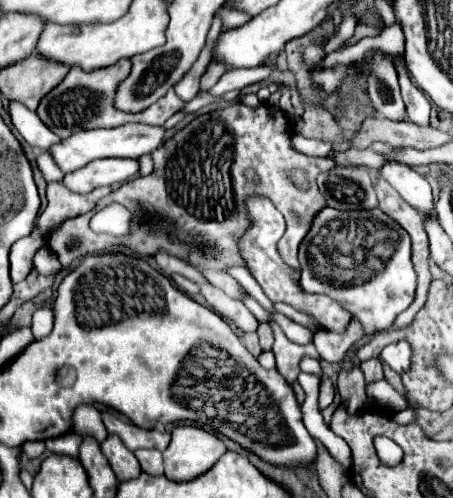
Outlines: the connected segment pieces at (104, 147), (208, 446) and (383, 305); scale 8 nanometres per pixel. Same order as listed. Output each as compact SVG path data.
M126 123L120 127L112 127L112 129L96 129L96 131L74 133L72 137L68 137L68 141L54 145L50 149L50 153L64 173L74 173L94 159L104 159L104 157L138 159L142 155L150 155L162 143L164 143L164 127L152 127L152 125L142 125L142 123Z
M178 425L164 451L164 475L172 481L190 481L206 473L226 451L214 433L196 425Z
M332 207L322 209L308 231L308 237L300 243L298 253L302 275L300 275L300 289L304 293L326 293L328 297L338 299L354 317L360 319L366 333L378 333L388 329L396 315L408 309L416 295L416 271L410 259L410 235L390 219L382 209L370 211L336 211Z

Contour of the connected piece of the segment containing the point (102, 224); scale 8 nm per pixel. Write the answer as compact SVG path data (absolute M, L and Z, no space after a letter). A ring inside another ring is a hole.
M112 203L98 211L90 219L90 227L96 233L110 233L110 235L124 235L130 229L130 211L118 203Z

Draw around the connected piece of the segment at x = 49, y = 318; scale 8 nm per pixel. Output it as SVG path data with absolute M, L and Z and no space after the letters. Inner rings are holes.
M42 307L34 313L32 317L32 333L34 333L34 339L44 339L46 335L50 335L54 327L54 315L52 315L52 309L48 307Z

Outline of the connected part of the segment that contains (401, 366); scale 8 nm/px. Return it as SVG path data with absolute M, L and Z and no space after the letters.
M406 341L392 343L383 349L380 358L396 373L404 373L410 367L410 345Z

